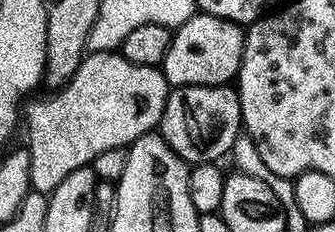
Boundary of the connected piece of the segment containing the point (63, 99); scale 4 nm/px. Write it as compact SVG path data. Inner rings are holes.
M91 51L84 56L83 61L77 67L77 71L72 75L71 80L58 91L52 92L55 94L52 95L51 101L35 101L31 106L29 106L30 104L26 106L25 121L27 117L27 141L25 141L25 147L31 153L29 155L29 179L31 180L32 190L36 193L51 194L57 187L57 183L61 183L61 179L65 179L65 175L69 175L78 169L88 168L88 166L95 162L97 155L101 155L101 151L127 149L141 135L152 132L152 130L158 126L161 115L165 111L169 86L162 68L154 69L153 67L141 67L137 63L129 63L129 59L125 59L122 52L119 51L98 52L99 53L94 53L94 51Z

